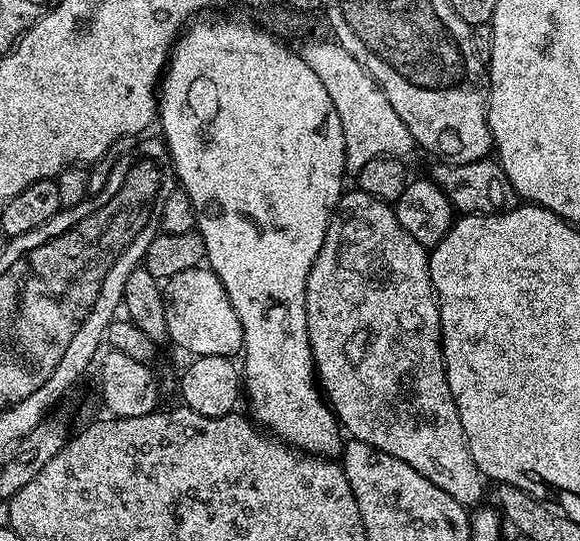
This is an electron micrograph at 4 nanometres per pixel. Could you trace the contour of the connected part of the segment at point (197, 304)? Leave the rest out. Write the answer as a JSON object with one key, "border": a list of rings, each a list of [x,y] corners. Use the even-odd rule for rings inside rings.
{"border":[[[204,265],[187,268],[170,278],[163,290],[165,296],[165,311],[167,312],[167,328],[170,339],[175,340],[185,350],[190,350],[190,355],[198,356],[223,356],[235,355],[242,349],[245,340],[245,329],[241,327],[239,316],[235,316],[235,308],[231,308],[231,300],[213,271]]]}

